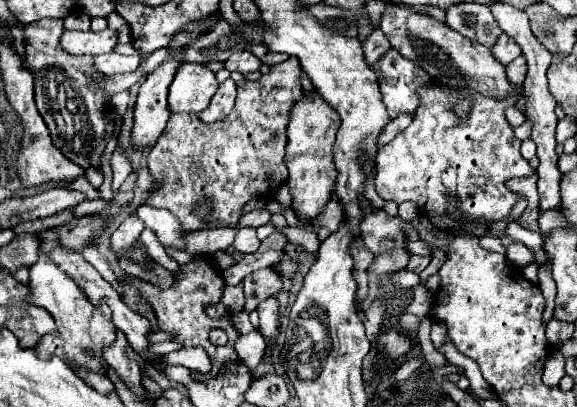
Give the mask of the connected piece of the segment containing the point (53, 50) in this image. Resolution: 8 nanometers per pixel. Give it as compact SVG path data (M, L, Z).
M43 18L25 26L25 62L35 78L35 104L51 132L53 144L77 166L85 170L97 168L101 172L109 96L89 84L93 76L101 76L101 72L93 68L93 58L69 56L59 44L61 32L61 18Z

